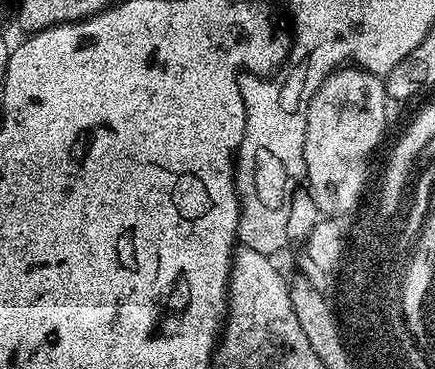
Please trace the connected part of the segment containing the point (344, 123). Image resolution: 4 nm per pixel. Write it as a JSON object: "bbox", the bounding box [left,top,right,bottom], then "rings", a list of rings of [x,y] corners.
{"bbox":[305,65,387,217],"rings":[[[344,65],[313,93],[305,129],[305,179],[315,208],[323,217],[342,217],[356,210],[367,183],[366,159],[379,147],[387,131],[387,89],[378,75],[362,67]]]}

